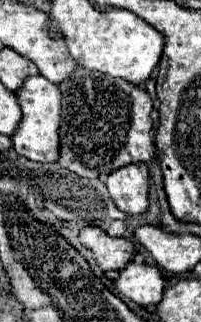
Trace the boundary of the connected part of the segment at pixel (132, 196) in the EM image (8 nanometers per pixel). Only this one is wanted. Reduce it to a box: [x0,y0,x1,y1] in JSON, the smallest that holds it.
[105,163,149,215]

